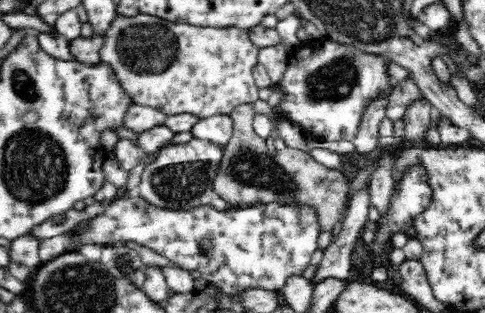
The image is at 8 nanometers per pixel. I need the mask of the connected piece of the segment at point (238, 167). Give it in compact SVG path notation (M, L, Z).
M244 104L235 107L230 117L232 119L232 136L228 143L222 146L222 159L218 163L216 175L213 179L213 190L228 203L230 208L245 208L261 203L307 203L317 209L319 223L322 231L332 231L334 225L340 221L344 205L348 200L349 184L340 168L332 169L322 165L314 158L313 153L301 149L284 148L270 151L266 146L266 140L259 137L254 129L255 110L253 104Z

